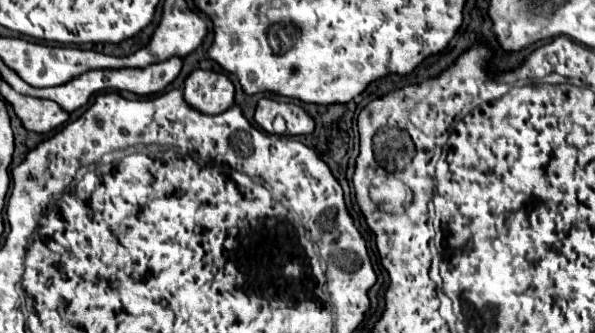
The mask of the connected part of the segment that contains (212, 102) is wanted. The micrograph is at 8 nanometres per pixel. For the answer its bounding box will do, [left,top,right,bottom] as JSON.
[184,70,234,114]

